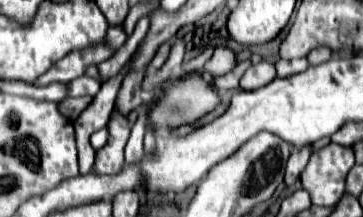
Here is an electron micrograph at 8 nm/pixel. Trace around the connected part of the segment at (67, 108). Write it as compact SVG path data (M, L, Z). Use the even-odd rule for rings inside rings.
M90 96L68 97L59 104L59 110L66 118L75 121L92 100Z

